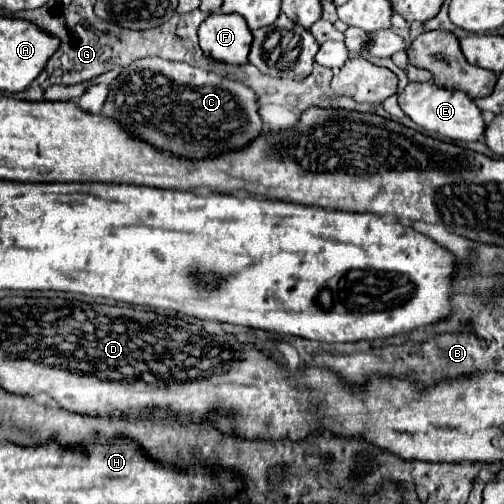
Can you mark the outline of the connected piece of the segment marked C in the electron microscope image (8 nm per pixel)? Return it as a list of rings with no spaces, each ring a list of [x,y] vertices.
[[[141,58],[123,68],[121,74],[109,84],[109,96],[103,102],[101,114],[117,120],[133,138],[151,144],[159,152],[189,160],[205,160],[241,150],[259,138],[265,126],[257,110],[257,94],[249,86],[221,78],[207,70],[199,70],[185,62],[167,62],[163,58]]]

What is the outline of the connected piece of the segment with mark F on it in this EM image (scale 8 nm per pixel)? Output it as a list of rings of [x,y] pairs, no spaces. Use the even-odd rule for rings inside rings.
[[[211,14],[199,26],[203,54],[225,64],[245,64],[251,40],[251,30],[239,14]]]

